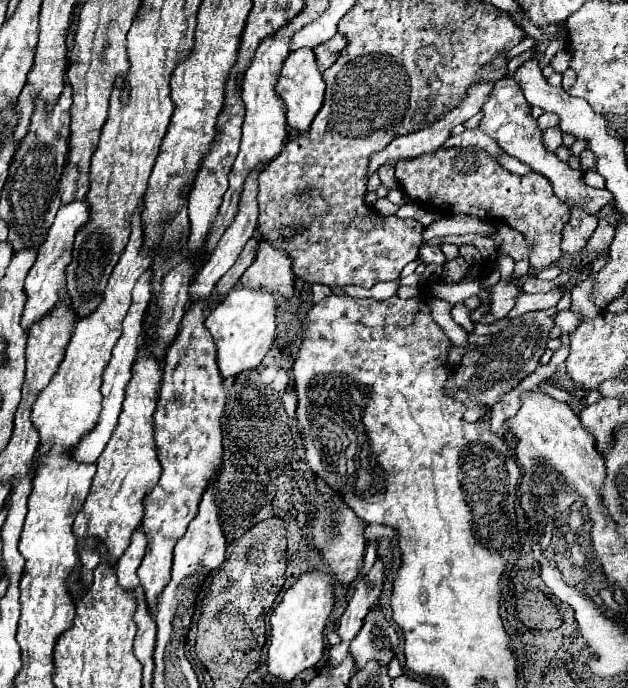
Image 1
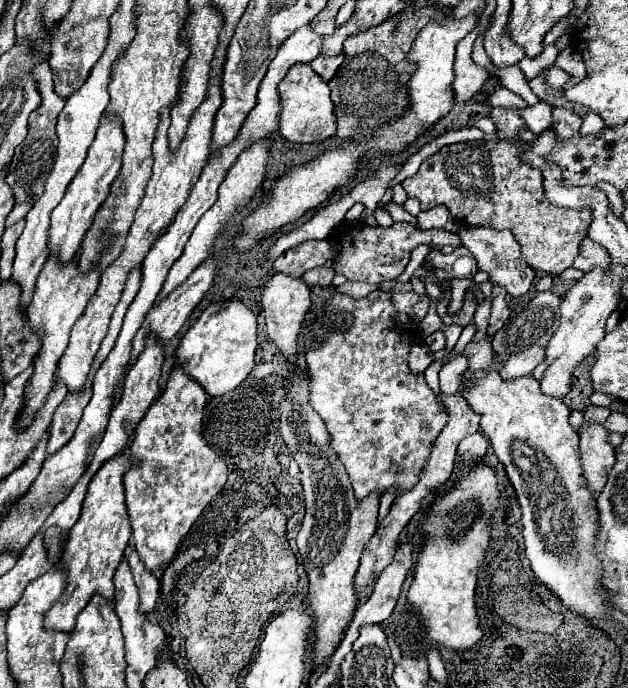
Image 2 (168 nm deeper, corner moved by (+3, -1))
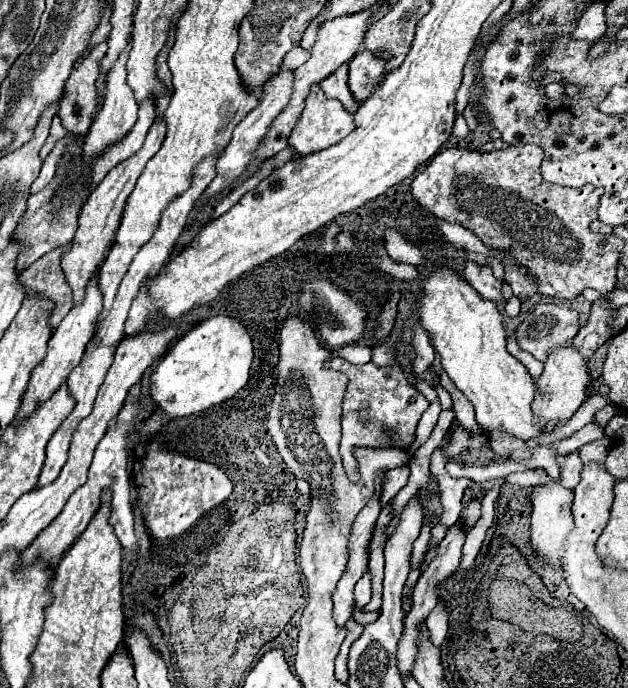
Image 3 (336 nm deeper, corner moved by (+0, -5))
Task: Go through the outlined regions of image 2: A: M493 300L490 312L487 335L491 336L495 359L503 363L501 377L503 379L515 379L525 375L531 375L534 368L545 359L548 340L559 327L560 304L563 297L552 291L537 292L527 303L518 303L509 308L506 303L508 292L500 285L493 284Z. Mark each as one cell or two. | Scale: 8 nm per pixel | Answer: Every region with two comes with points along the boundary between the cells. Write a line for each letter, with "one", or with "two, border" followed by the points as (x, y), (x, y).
A: two, border (511, 310), (503, 325), (491, 336)

